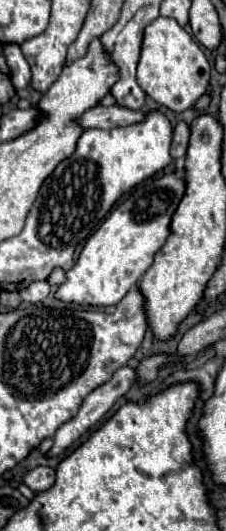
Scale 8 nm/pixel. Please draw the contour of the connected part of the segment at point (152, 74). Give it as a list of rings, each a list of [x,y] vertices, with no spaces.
[[[158,17],[144,29],[136,79],[144,93],[150,95],[156,103],[180,113],[192,107],[206,93],[210,81],[210,65],[206,55],[186,29],[182,29],[172,19]]]

